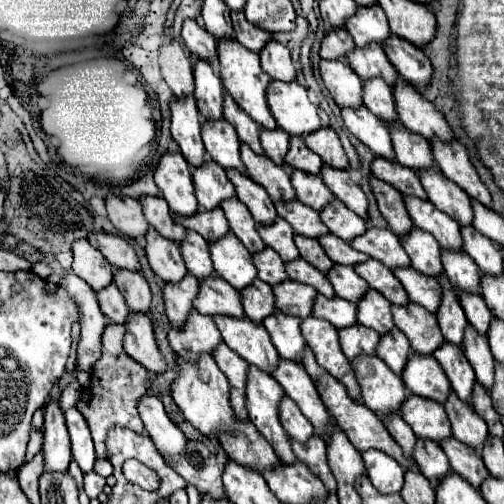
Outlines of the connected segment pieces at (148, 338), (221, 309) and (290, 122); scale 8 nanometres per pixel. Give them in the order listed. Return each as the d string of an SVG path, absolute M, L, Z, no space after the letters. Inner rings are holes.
M133 313L129 317L129 321L125 323L125 329L127 329L127 333L125 333L123 347L125 347L127 355L131 355L137 363L141 363L151 373L157 373L157 375L165 373L167 359L159 351L149 315Z
M211 277L201 283L199 297L193 307L201 315L227 315L233 319L245 319L241 295L221 277Z
M271 81L267 101L279 129L287 131L289 135L305 137L321 127L319 107L309 101L307 89L297 81Z

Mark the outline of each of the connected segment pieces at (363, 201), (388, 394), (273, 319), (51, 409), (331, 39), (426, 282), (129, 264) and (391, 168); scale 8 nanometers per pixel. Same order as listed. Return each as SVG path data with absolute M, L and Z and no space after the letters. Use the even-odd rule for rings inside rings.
M323 165L321 179L325 181L325 185L331 189L331 193L339 201L343 201L361 219L365 219L365 221L369 219L369 215L367 215L367 197L361 191L361 187L351 181L351 177L349 177L347 171L337 171L337 169L331 169L331 167Z
M357 357L351 365L363 391L363 403L373 413L389 417L401 409L409 395L405 383L379 357Z
M285 313L269 315L263 321L275 349L279 351L279 355L283 359L295 361L295 363L301 363L303 349L305 349L305 339L299 331L299 323L301 323L301 319L287 317Z
M57 401L47 403L45 407L45 423L43 423L43 461L47 473L65 473L71 463L71 447L69 433L65 427L63 411Z
M331 29L321 43L319 55L321 59L327 59L327 61L339 61L339 59L345 59L347 53L351 53L353 49L355 49L355 43L351 41L345 29Z
M413 267L395 269L395 277L403 283L411 303L425 307L429 313L437 313L443 299L443 287L439 287L439 281L435 277L415 273Z
M91 233L87 241L101 251L101 255L115 267L115 269L127 269L127 271L139 271L139 261L133 251L133 247L115 235L109 233Z
M375 159L371 165L371 171L375 177L379 177L381 181L387 181L391 187L395 187L399 193L413 195L413 197L427 201L427 193L419 181L419 175L415 175L415 171L411 171L399 163L391 163L387 159Z

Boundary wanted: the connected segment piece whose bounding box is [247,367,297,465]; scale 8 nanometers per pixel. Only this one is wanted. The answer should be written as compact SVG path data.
M249 367L247 375L247 411L251 423L273 445L283 465L295 465L297 457L291 451L287 431L279 421L279 403L285 397L283 387L267 373Z

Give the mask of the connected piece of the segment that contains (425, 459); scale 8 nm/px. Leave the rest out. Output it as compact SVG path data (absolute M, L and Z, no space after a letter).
M417 441L413 459L419 465L421 473L431 483L439 483L441 479L445 479L451 473L451 465L447 461L447 455L433 441Z

